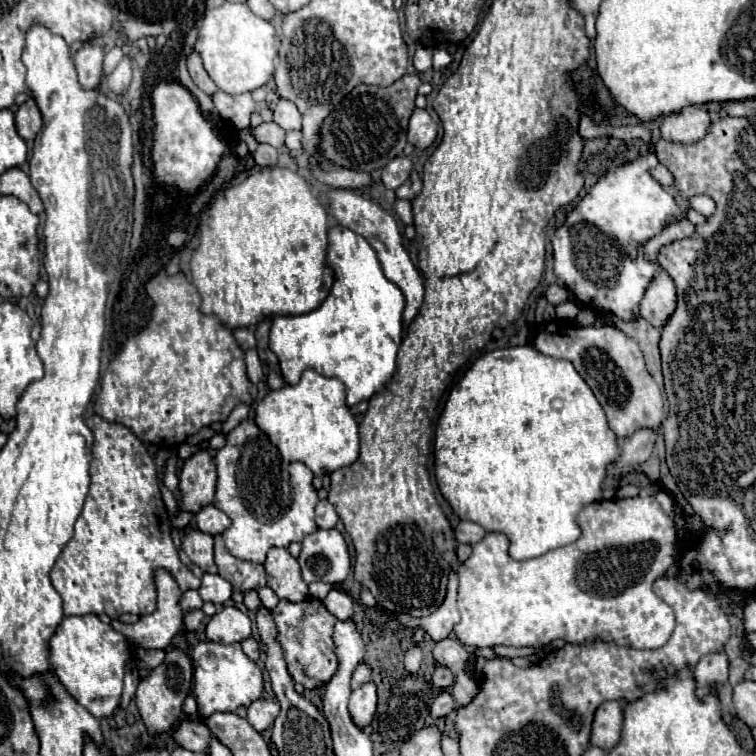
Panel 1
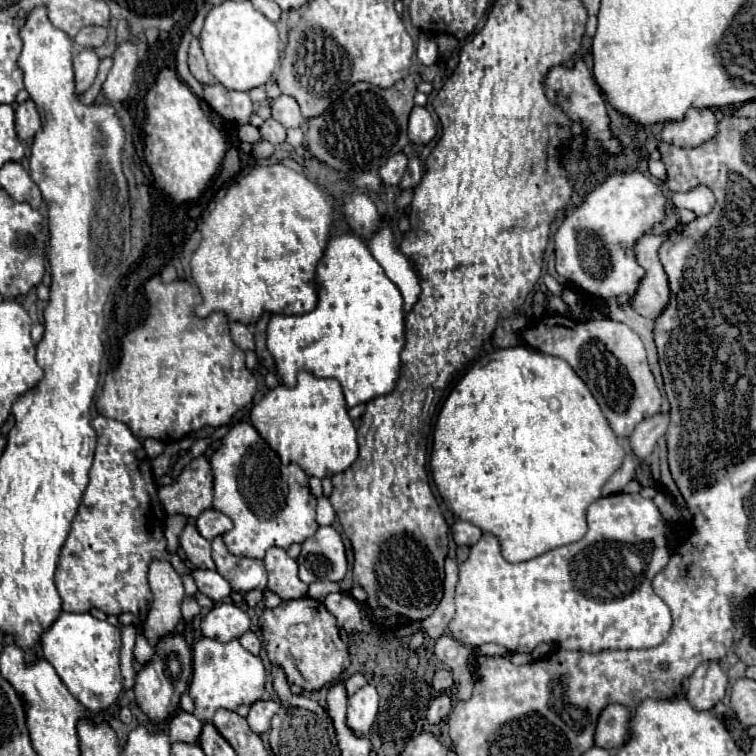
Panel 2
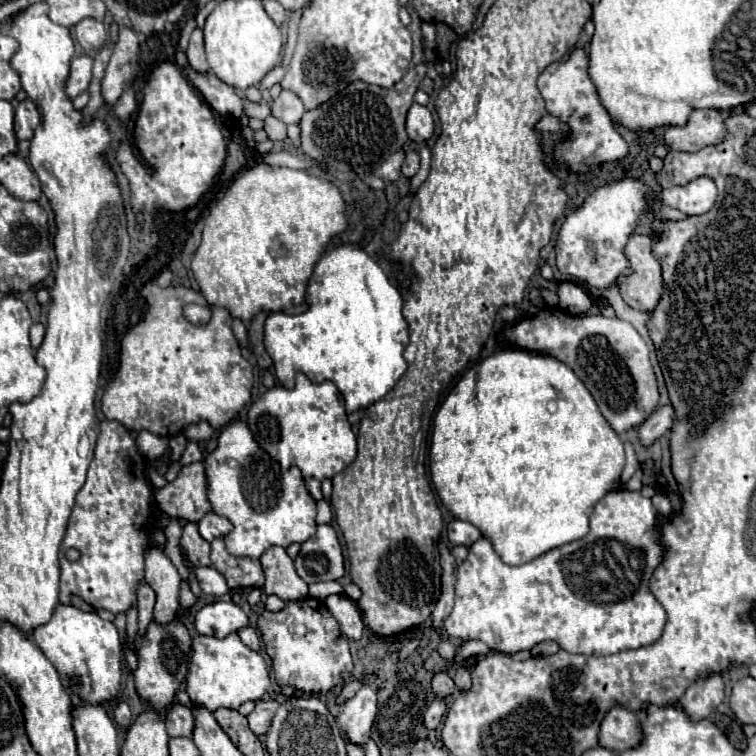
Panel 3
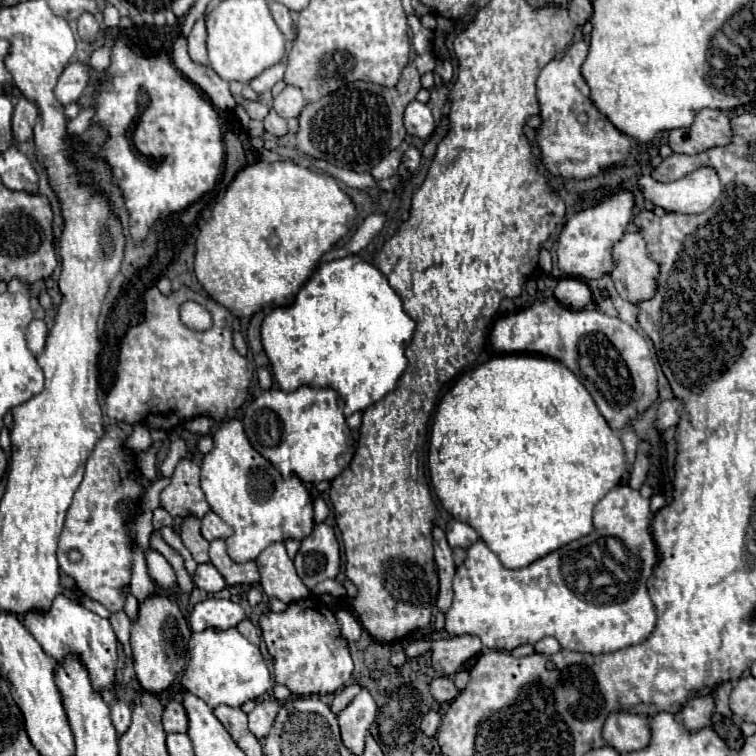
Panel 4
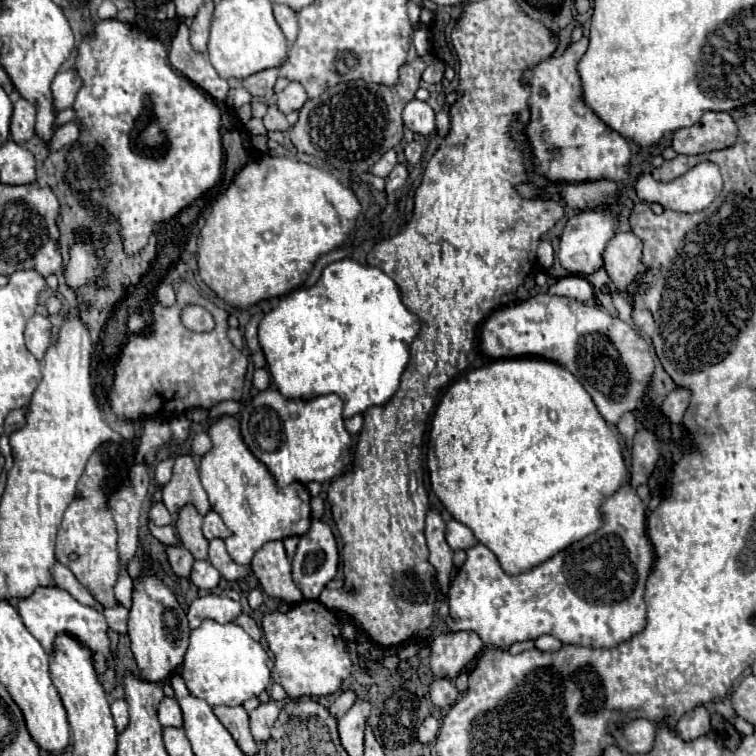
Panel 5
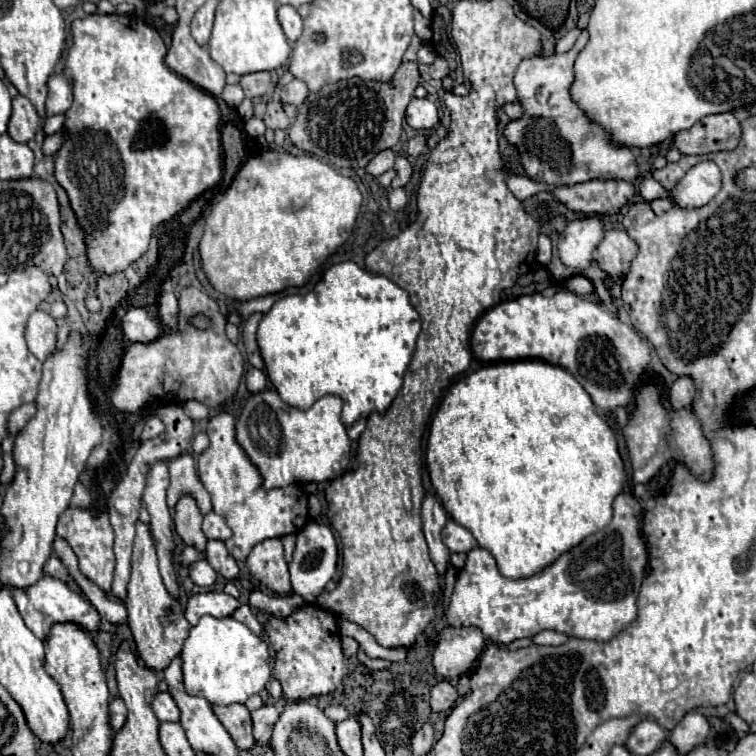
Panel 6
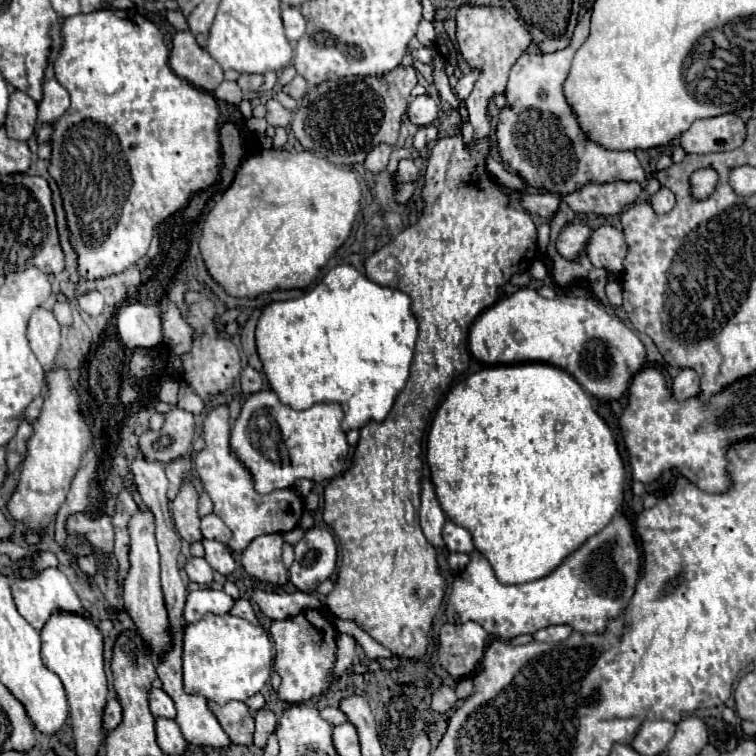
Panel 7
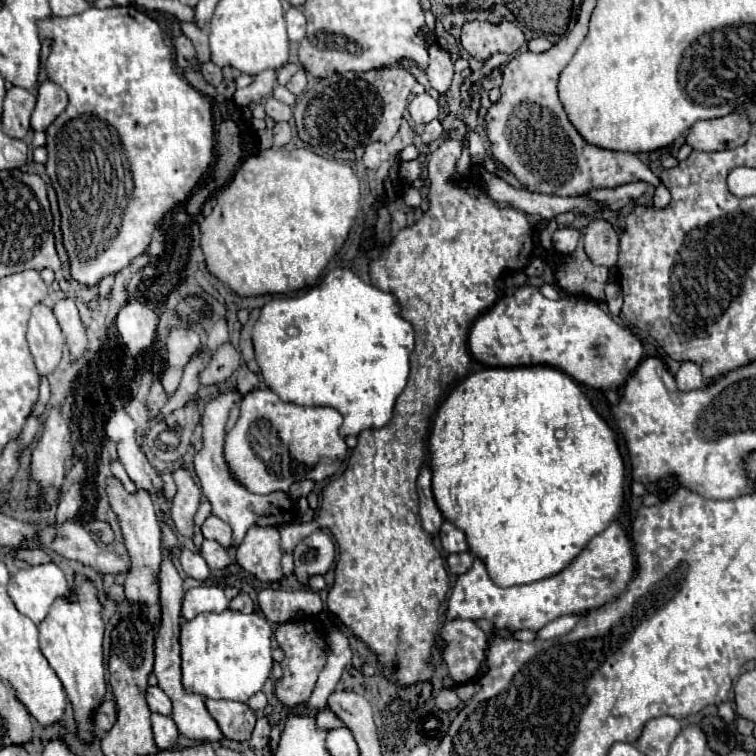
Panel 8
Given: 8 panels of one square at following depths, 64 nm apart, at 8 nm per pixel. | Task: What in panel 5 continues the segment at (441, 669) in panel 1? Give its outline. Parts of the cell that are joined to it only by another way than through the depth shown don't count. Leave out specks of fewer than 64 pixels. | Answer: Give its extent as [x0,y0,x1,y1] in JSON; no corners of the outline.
[430,678,460,708]

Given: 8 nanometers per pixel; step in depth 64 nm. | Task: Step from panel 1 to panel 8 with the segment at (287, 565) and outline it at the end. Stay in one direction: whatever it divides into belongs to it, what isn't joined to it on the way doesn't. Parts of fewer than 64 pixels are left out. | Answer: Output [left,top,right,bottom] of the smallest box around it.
[236,526,282,582]

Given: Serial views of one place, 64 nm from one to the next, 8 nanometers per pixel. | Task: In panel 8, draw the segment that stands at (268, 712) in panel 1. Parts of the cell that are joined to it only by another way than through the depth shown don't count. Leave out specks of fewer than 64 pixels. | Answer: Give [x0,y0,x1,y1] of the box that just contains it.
[250,718,270,750]

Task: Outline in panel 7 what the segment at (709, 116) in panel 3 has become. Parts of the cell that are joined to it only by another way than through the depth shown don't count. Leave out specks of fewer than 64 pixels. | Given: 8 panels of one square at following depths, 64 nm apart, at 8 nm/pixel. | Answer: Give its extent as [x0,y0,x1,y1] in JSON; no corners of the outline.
[680,114,746,154]

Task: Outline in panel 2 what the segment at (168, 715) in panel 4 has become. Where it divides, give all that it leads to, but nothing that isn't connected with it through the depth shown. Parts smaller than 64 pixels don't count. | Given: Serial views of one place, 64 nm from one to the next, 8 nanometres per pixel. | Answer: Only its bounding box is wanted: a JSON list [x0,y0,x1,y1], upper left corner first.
[168,712,202,744]

